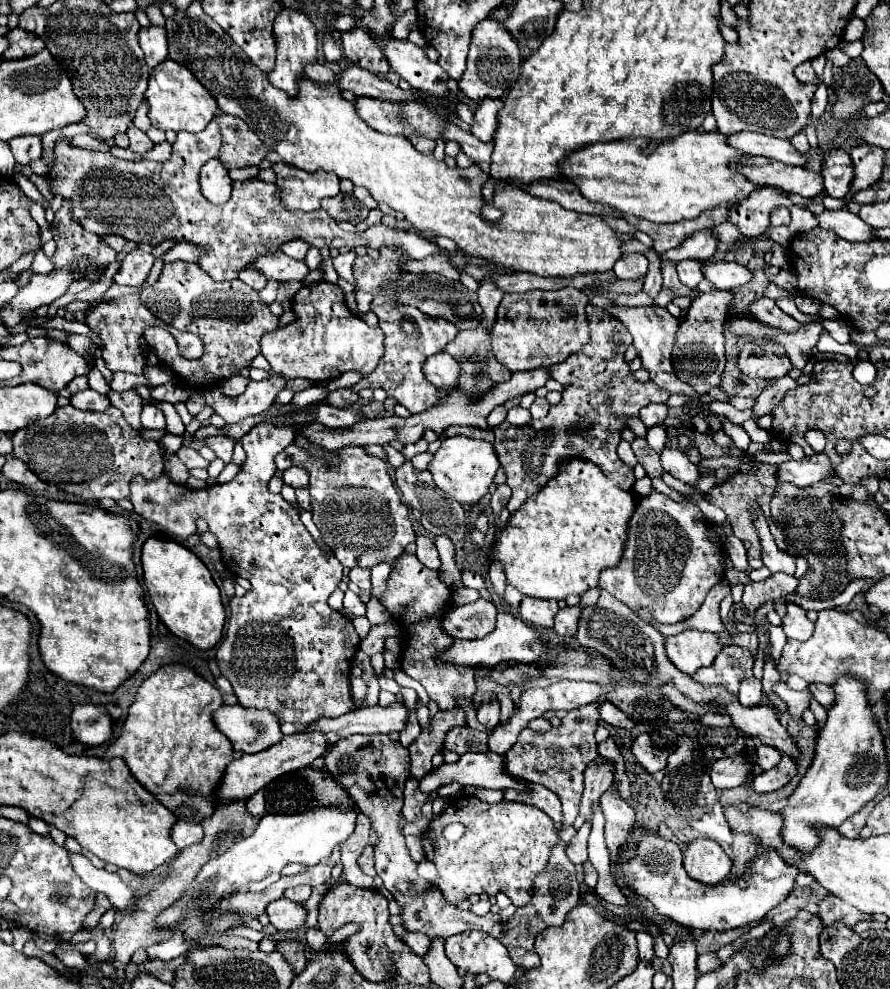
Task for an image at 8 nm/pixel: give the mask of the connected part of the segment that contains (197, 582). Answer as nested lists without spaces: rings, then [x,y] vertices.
[[[151,536],[141,548],[141,566],[143,582],[149,590],[151,602],[161,622],[175,636],[187,640],[195,648],[213,648],[223,634],[225,608],[221,604],[219,588],[213,582],[213,576],[209,568],[201,562],[201,558],[173,540]]]

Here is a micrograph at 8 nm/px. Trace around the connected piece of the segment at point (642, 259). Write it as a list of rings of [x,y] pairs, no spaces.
[[[623,254],[623,258],[619,258],[613,266],[613,272],[617,278],[641,278],[648,271],[649,262],[643,254]]]

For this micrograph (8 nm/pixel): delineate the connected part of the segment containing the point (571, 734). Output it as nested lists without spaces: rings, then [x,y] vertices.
[[[585,704],[581,708],[567,712],[567,716],[561,722],[563,724],[557,730],[549,732],[533,732],[531,728],[521,730],[517,742],[511,746],[505,758],[509,774],[521,780],[541,784],[559,796],[563,804],[561,828],[569,828],[573,826],[579,814],[583,796],[583,772],[589,766],[589,762],[593,762],[599,756],[595,742],[595,730],[599,726],[599,710],[595,708],[595,704]]]

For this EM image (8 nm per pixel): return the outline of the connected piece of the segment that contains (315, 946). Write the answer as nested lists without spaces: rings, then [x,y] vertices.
[[[309,928],[307,930],[307,944],[311,950],[325,950],[327,948],[327,936],[321,934],[319,928]]]

